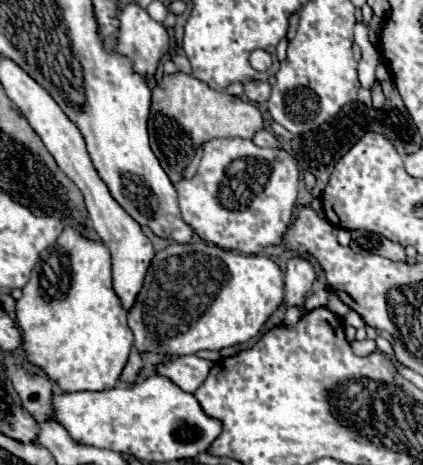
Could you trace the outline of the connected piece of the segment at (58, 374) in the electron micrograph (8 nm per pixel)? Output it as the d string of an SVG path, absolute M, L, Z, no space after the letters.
M66 228L58 240L46 248L42 254L40 254L40 260L38 264L32 268L32 276L28 280L28 284L22 288L22 298L16 302L16 322L18 322L18 328L22 332L22 350L26 352L26 358L32 366L40 368L50 380L54 380L62 392L102 392L102 390L110 390L114 388L118 382L120 382L120 376L122 376L122 370L124 370L124 364L128 362L128 354L132 350L132 344L134 344L134 338L132 338L132 330L128 328L126 324L126 312L124 308L120 306L120 300L118 296L114 294L112 290L112 270L110 270L110 252L108 248L102 244L102 242L92 242L92 240L86 240L82 238L74 228Z

